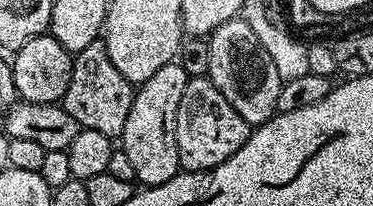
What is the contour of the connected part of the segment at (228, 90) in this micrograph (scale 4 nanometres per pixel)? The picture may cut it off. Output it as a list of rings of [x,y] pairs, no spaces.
[[[239,16],[217,26],[208,36],[211,52],[211,64],[208,77],[220,88],[224,100],[244,116],[244,120],[253,128],[264,126],[275,117],[280,100],[280,88],[283,80],[272,64],[272,56],[264,52],[264,44],[256,40],[256,32]]]

